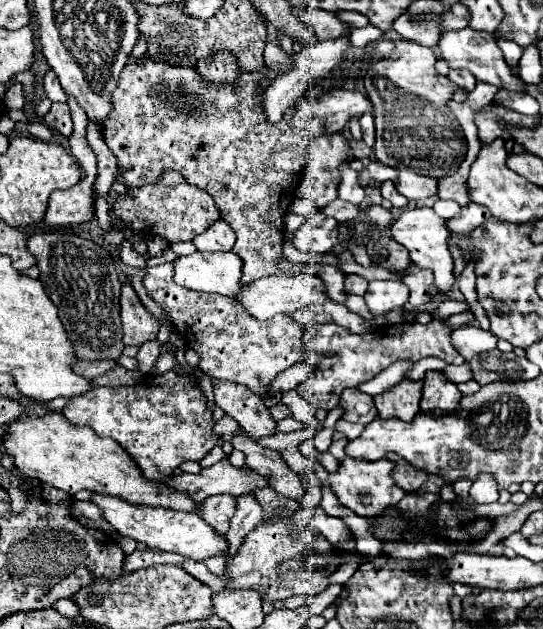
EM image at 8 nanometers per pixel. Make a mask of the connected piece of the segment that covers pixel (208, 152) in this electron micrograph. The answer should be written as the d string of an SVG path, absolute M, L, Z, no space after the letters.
M143 58L141 62L127 62L127 66L123 68L121 72L121 78L119 78L119 86L113 90L113 110L107 118L107 134L105 134L105 140L107 140L107 146L111 148L111 152L117 156L119 160L119 166L123 170L123 174L119 176L119 182L127 188L139 188L139 186L147 186L147 184L155 184L159 182L159 178L163 178L165 172L169 170L175 170L179 172L189 184L193 186L199 186L203 188L205 192L209 192L221 212L221 218L227 220L231 224L231 228L235 230L237 234L237 242L233 246L233 252L243 260L243 282L245 284L253 284L255 280L263 278L263 276L271 276L271 274L283 274L283 270L279 268L279 258L283 258L283 240L285 240L285 214L293 202L293 198L297 196L297 188L299 188L299 182L303 180L303 166L307 164L307 148L309 148L309 142L317 136L329 136L329 134L335 134L335 132L341 132L341 128L349 122L351 116L361 116L365 112L373 114L373 102L361 94L359 90L345 90L345 88L339 88L339 90L329 90L325 94L321 94L321 98L315 98L311 94L311 90L297 102L295 108L291 108L281 122L277 124L267 124L265 122L265 116L263 116L263 110L261 110L261 92L257 92L257 82L265 76L267 68L263 70L257 70L257 72L239 72L239 80L233 84L233 86L219 86L213 84L213 82L207 82L199 76L197 70L193 68L173 68L173 66L167 66L167 64L159 64L159 62L151 62L149 58Z

